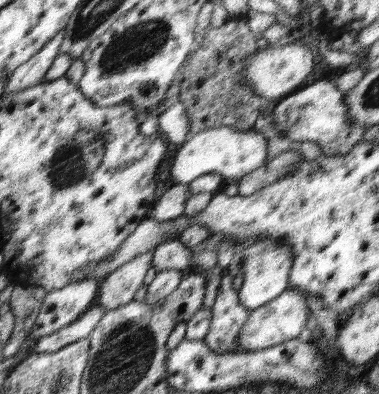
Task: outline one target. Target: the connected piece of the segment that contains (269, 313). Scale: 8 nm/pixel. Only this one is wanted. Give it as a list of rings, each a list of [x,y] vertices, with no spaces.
[[[291,288],[282,293],[280,297],[274,298],[268,305],[254,309],[250,313],[249,320],[242,325],[238,337],[239,348],[235,352],[254,352],[268,349],[296,338],[304,330],[306,320],[308,320],[308,306],[306,306],[306,300],[304,300],[302,293],[303,291],[300,289]]]

